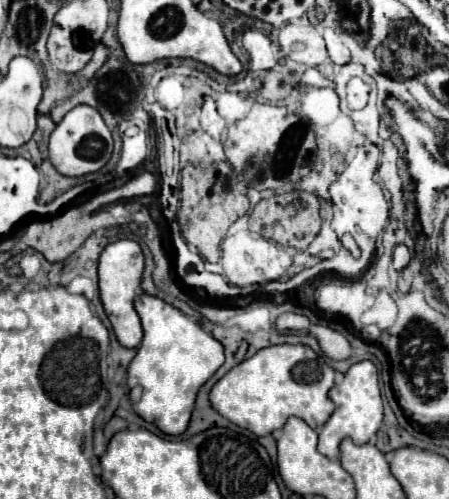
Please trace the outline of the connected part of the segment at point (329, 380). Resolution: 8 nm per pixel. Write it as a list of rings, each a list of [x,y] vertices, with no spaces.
[[[273,345],[233,367],[213,385],[209,399],[217,413],[255,435],[271,435],[273,431],[283,429],[289,417],[305,419],[309,427],[319,429],[335,411],[335,405],[327,395],[333,383],[335,369],[331,369],[311,347]]]

